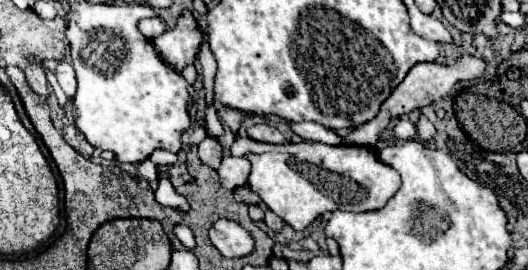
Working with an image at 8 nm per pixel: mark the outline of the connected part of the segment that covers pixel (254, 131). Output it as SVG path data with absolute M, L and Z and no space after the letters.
M268 123L252 125L248 129L248 137L254 141L262 141L262 143L276 143L276 145L284 143L284 135L276 127L270 127Z

